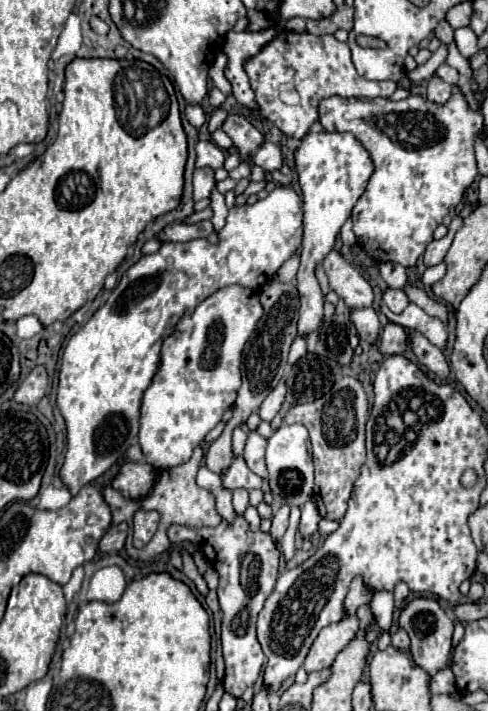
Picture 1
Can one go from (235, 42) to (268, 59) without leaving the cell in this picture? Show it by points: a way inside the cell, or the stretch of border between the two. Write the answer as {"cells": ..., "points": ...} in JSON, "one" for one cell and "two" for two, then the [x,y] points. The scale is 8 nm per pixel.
{"cells":"two","points":[[259,112],[259,105],[249,82],[245,66],[252,57],[261,53],[262,49],[265,49],[266,45],[269,45],[278,36],[279,30]]}

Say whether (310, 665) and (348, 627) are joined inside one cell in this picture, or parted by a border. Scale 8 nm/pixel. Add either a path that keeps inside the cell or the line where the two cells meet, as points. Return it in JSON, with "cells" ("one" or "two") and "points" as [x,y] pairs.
{"cells":"one","points":[[332,645]]}

